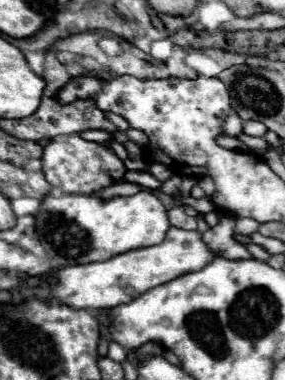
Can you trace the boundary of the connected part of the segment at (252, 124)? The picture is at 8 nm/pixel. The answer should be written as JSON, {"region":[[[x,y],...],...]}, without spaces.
{"region":[[[249,120],[249,122],[245,122],[245,128],[243,128],[243,132],[245,132],[247,136],[265,136],[265,132],[267,132],[267,126],[265,126],[263,122]]]}

